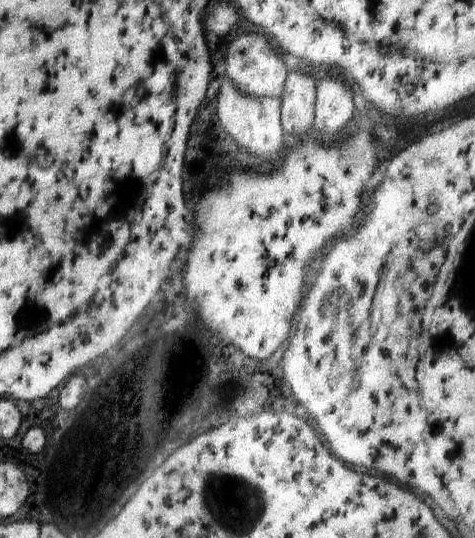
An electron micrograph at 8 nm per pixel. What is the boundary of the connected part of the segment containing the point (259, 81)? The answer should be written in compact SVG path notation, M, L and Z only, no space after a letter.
M241 33L237 35L225 55L225 67L227 67L227 75L231 77L231 81L237 86L239 91L249 95L282 96L282 89L288 72L285 71L285 63L281 61L281 57L275 53L275 49L271 47L271 43L259 35L259 33Z

